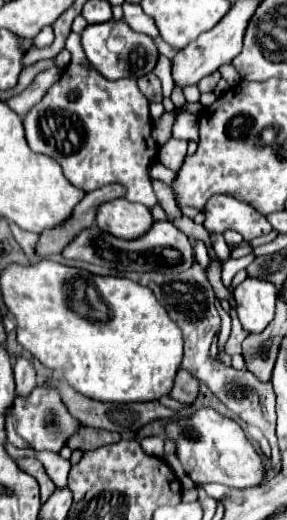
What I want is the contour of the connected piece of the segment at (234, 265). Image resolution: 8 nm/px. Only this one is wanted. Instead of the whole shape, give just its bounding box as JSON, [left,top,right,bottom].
[222,253,255,292]

